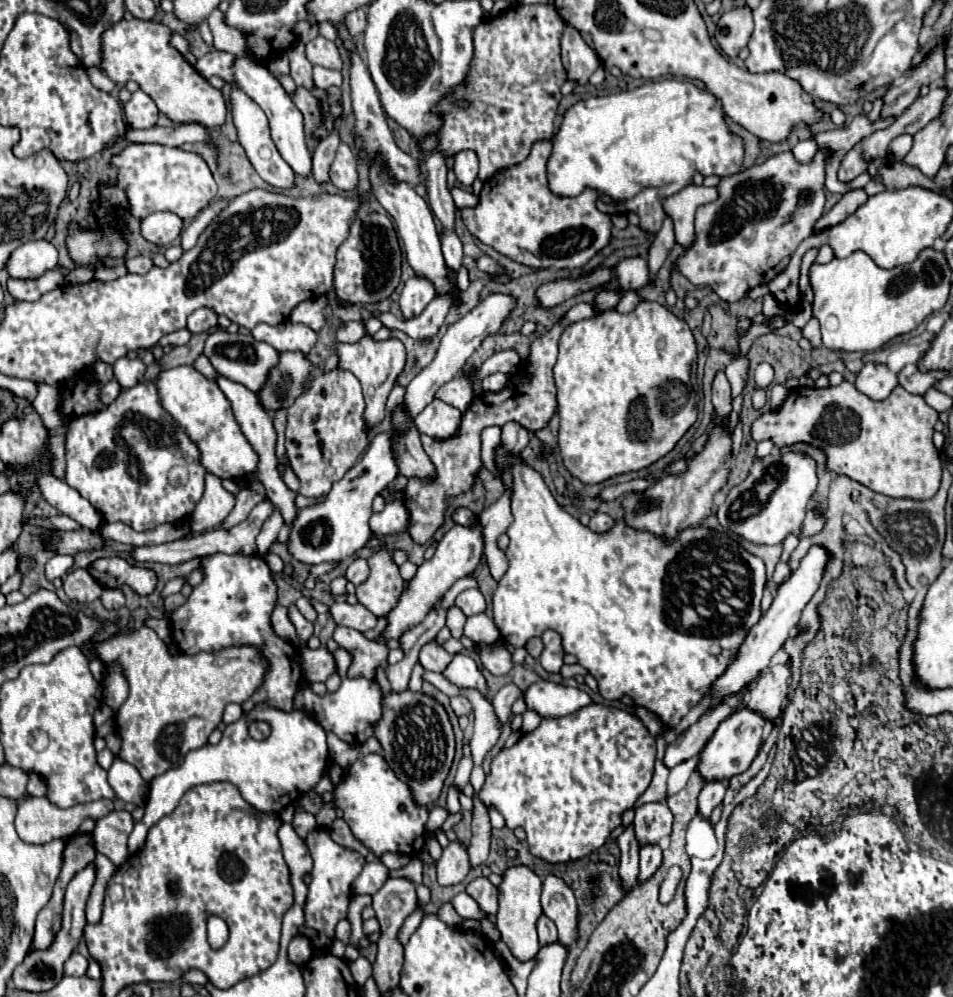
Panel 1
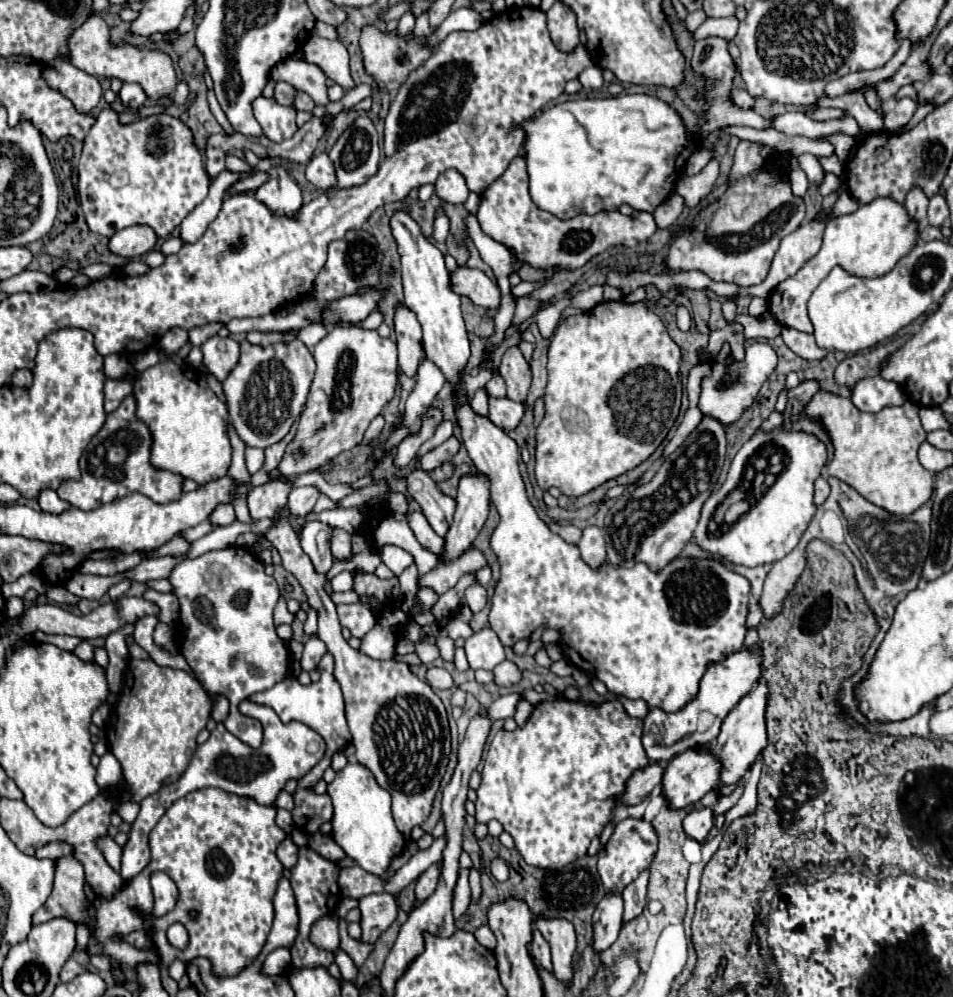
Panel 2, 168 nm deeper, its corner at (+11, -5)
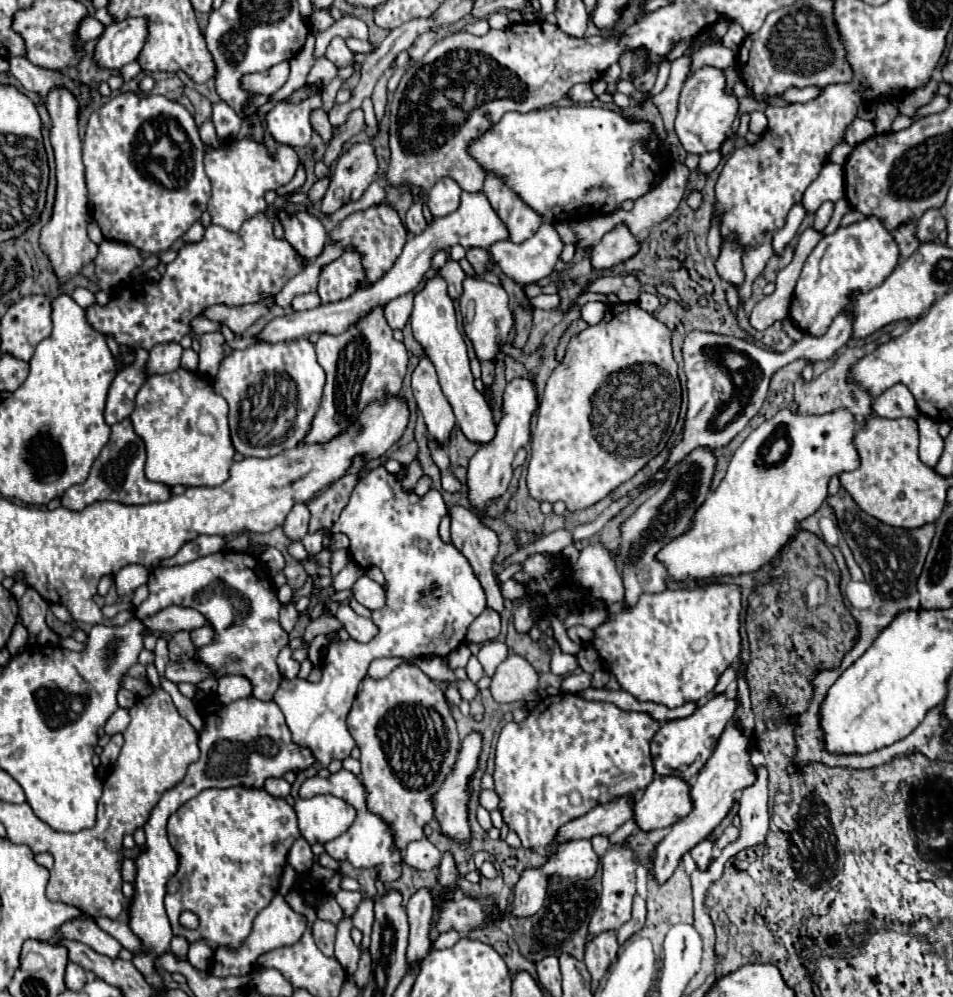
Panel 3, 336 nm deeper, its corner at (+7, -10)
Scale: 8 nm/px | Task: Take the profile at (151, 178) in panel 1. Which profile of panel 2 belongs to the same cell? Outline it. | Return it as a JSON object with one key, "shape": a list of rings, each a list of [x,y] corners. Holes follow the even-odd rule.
{"shape":[[[103,109],[83,141],[77,169],[85,221],[93,233],[103,237],[131,225],[149,225],[159,239],[165,239],[209,191],[193,131],[167,113],[123,125],[115,109]]]}

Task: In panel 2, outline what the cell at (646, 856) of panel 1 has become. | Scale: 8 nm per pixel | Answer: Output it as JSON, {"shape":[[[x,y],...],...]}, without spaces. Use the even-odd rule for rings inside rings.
{"shape":[[[649,871],[641,873],[637,881],[625,887],[623,901],[625,901],[625,913],[623,913],[623,923],[639,917],[647,905],[647,881],[649,881]]]}

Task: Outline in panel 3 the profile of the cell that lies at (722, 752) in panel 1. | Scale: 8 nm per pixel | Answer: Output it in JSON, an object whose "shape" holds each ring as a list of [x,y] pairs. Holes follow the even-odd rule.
{"shape":[[[657,776],[635,802],[635,818],[639,828],[657,830],[673,826],[693,808],[689,798],[689,782],[681,776]]]}

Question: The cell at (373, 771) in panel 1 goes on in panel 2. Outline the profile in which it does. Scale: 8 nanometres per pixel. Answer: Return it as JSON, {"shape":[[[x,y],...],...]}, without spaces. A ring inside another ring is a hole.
{"shape":[[[347,763],[347,767],[337,771],[335,779],[327,785],[327,793],[331,795],[335,807],[335,815],[331,821],[333,841],[367,873],[383,877],[393,857],[397,857],[407,843],[407,839],[395,827],[391,815],[391,795],[381,789],[377,781],[373,781],[369,769],[357,763]]]}

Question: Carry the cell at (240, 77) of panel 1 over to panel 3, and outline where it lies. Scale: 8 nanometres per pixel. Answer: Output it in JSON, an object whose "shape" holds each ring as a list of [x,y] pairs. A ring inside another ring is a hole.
{"shape":[[[309,98],[297,106],[279,102],[269,114],[267,114],[267,128],[273,134],[273,138],[281,144],[289,146],[305,146],[311,140],[311,124],[309,124],[309,110],[319,108],[321,98]]]}

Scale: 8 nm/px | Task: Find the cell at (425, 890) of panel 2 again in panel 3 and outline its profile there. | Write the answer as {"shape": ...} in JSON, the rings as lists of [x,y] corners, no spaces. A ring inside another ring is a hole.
{"shape":[[[419,888],[405,906],[409,918],[409,948],[407,948],[407,962],[423,960],[429,954],[429,932],[431,932],[431,918],[435,912],[433,892],[431,888]]]}

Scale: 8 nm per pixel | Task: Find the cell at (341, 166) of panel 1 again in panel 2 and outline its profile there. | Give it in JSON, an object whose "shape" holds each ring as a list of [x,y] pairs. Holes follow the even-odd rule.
{"shape":[[[321,153],[309,161],[307,179],[319,189],[331,189],[335,185],[335,169],[327,153]]]}

